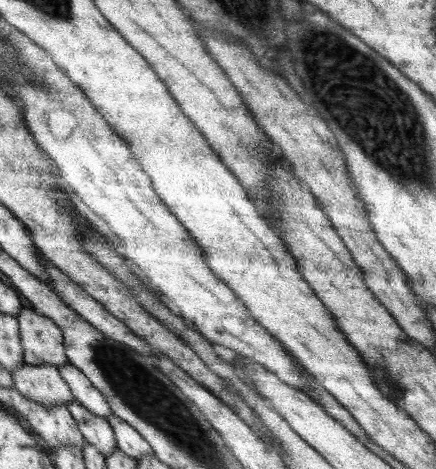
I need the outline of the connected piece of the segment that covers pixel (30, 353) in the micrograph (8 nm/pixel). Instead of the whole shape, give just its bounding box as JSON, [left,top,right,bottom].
[17,307,69,369]

